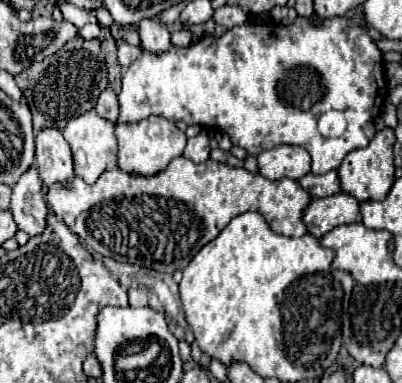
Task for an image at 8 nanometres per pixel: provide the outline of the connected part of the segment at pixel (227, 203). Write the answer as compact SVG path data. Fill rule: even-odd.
M183 156L175 158L165 172L151 178L131 176L119 168L107 170L99 176L99 180L89 186L79 176L69 180L67 184L53 184L43 186L45 190L45 202L49 212L53 212L57 218L63 220L65 226L71 228L73 234L79 236L79 240L99 252L101 256L109 256L117 262L127 262L135 266L153 268L159 272L173 274L175 270L183 270L193 256L211 240L217 238L217 234L239 214L245 214L249 210L259 212L275 232L285 236L303 236L307 232L303 218L303 210L309 206L311 196L305 192L299 182L283 178L283 180L267 180L259 172L249 172L245 168L233 168L215 160L207 160L203 164L195 164Z

